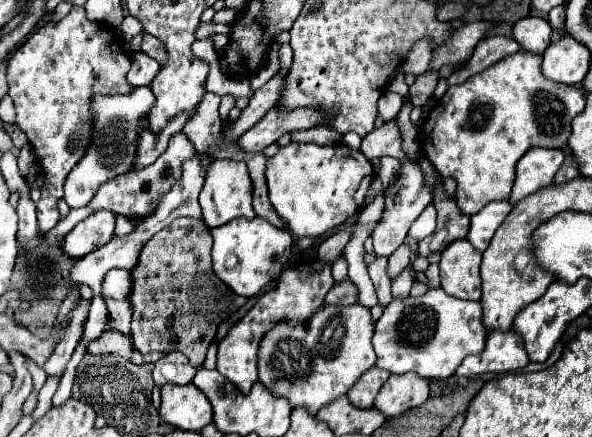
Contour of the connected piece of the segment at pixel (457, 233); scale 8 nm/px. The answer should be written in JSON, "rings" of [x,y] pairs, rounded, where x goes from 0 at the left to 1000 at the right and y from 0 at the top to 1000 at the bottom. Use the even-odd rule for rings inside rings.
{"rings":[[[740,403],[740,430],[736,430],[733,471],[740,481],[740,517],[736,517],[736,526],[742,529],[733,533],[733,542],[730,535],[708,554],[706,581],[711,586],[723,586],[725,561],[728,577],[740,577],[750,563],[757,563],[760,554],[777,549],[777,545],[787,545],[787,535],[791,535],[794,499],[784,494],[774,481],[767,453],[750,449],[750,439],[747,439],[747,407],[743,403]]]}

